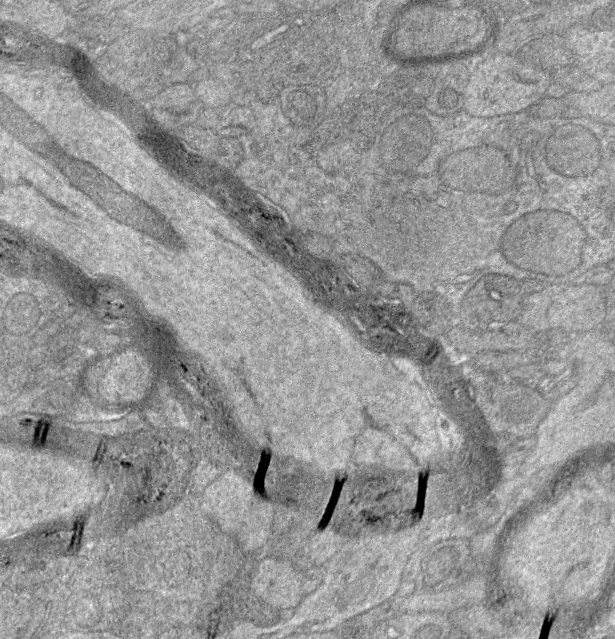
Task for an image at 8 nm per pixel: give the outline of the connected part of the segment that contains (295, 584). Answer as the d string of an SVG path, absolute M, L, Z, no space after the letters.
M269 556L257 563L251 591L278 612L295 609L302 601L302 573L288 559Z

